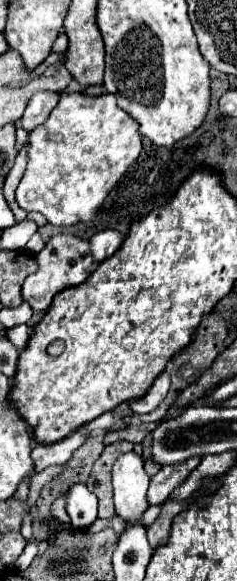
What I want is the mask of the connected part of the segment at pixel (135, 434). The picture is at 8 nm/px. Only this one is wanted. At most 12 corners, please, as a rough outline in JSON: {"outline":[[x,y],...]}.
{"outline":[[157,423],[129,425],[121,431],[109,431],[105,445],[115,441],[141,443]]}

